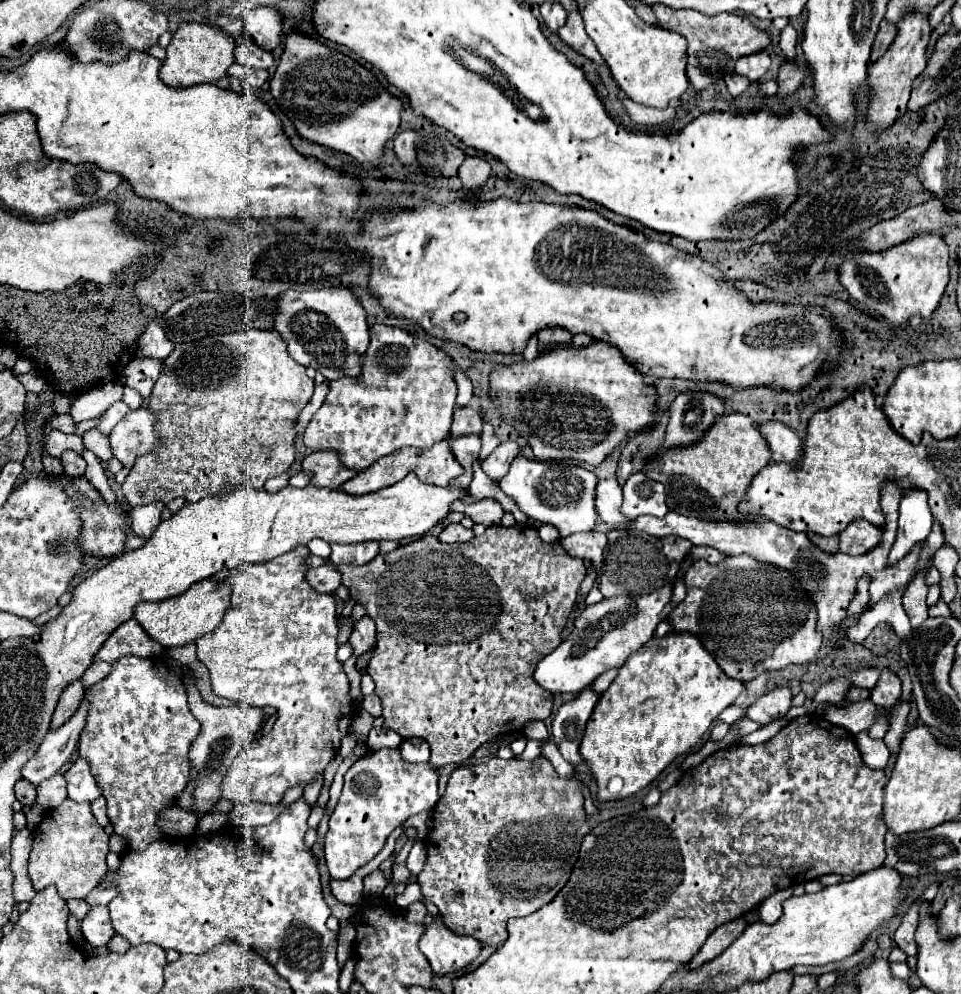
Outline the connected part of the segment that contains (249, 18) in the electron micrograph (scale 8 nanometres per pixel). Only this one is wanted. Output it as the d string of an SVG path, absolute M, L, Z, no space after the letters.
M258 7L244 17L246 35L266 51L274 51L280 45L280 35L284 29L284 13L278 7Z

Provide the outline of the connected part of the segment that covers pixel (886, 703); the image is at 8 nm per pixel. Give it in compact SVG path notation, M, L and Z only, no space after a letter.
M882 669L882 675L876 683L876 687L872 689L872 701L880 707L890 709L896 701L900 701L902 689L900 689L900 677L890 669Z

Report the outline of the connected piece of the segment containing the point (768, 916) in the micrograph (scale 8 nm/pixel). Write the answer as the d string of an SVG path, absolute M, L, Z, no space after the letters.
M791 887L784 889L784 891L776 891L772 897L764 899L758 907L758 913L760 913L760 919L764 923L776 923L778 917L782 915L782 903L786 899L793 895L793 890Z

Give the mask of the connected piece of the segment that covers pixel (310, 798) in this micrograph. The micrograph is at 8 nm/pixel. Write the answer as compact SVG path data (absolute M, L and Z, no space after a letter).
M318 777L312 785L308 785L306 789L304 789L304 801L308 801L308 805L314 805L316 803L316 799L318 799L318 793L320 793L320 789L322 789L322 777Z

